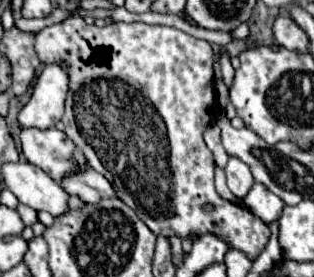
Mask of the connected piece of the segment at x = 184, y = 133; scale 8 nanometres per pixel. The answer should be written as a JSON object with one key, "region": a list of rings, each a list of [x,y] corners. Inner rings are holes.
{"region":[[[71,17],[39,31],[35,51],[45,65],[57,63],[69,75],[69,93],[63,115],[67,137],[83,151],[87,163],[113,185],[115,195],[129,205],[155,235],[167,239],[175,235],[181,239],[193,237],[195,241],[205,233],[213,233],[231,249],[245,253],[251,261],[259,257],[271,237],[269,227],[241,205],[223,201],[213,187],[215,161],[203,141],[203,131],[213,123],[217,105],[213,49],[207,41],[195,39],[175,27],[147,23],[111,23],[97,27],[87,25],[83,17]],[[207,203],[213,205],[213,211],[205,211]]]}

